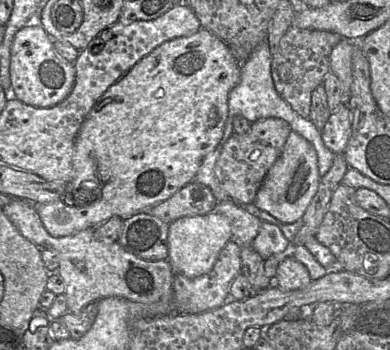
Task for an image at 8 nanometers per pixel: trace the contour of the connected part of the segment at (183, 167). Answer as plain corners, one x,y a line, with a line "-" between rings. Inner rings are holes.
204,28
191,36
167,41
144,56
122,78
106,90
82,123
75,140
72,157
73,177
67,182
62,196
54,202
34,203
47,232
52,237
65,237
88,228
95,228
112,216
118,216
124,220
140,212
148,212
149,208
169,199
183,186
194,180
204,158
216,148
223,137
229,113
228,97
231,90
239,83
240,76
241,64
236,60
228,45
-
62,211
68,213
68,219
65,223
57,221
57,215

